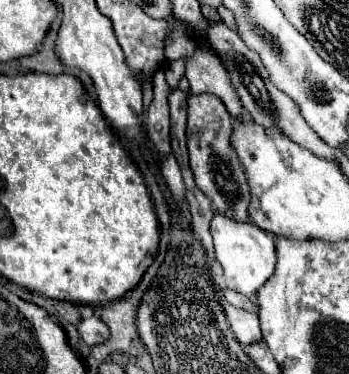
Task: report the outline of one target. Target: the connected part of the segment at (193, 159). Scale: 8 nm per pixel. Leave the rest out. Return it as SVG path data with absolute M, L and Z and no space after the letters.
M204 93L204 95L190 95L186 99L186 107L188 107L186 139L188 139L190 169L194 173L194 181L212 199L214 211L224 213L238 221L248 221L248 199L250 199L248 185L240 169L238 157L228 143L232 131L232 119L224 103L216 95Z

